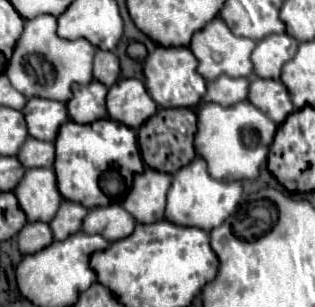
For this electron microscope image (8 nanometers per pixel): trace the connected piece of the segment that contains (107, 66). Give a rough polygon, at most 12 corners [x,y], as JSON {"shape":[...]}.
{"shape":[[111,51],[95,53],[93,79],[111,87],[119,59]]}

